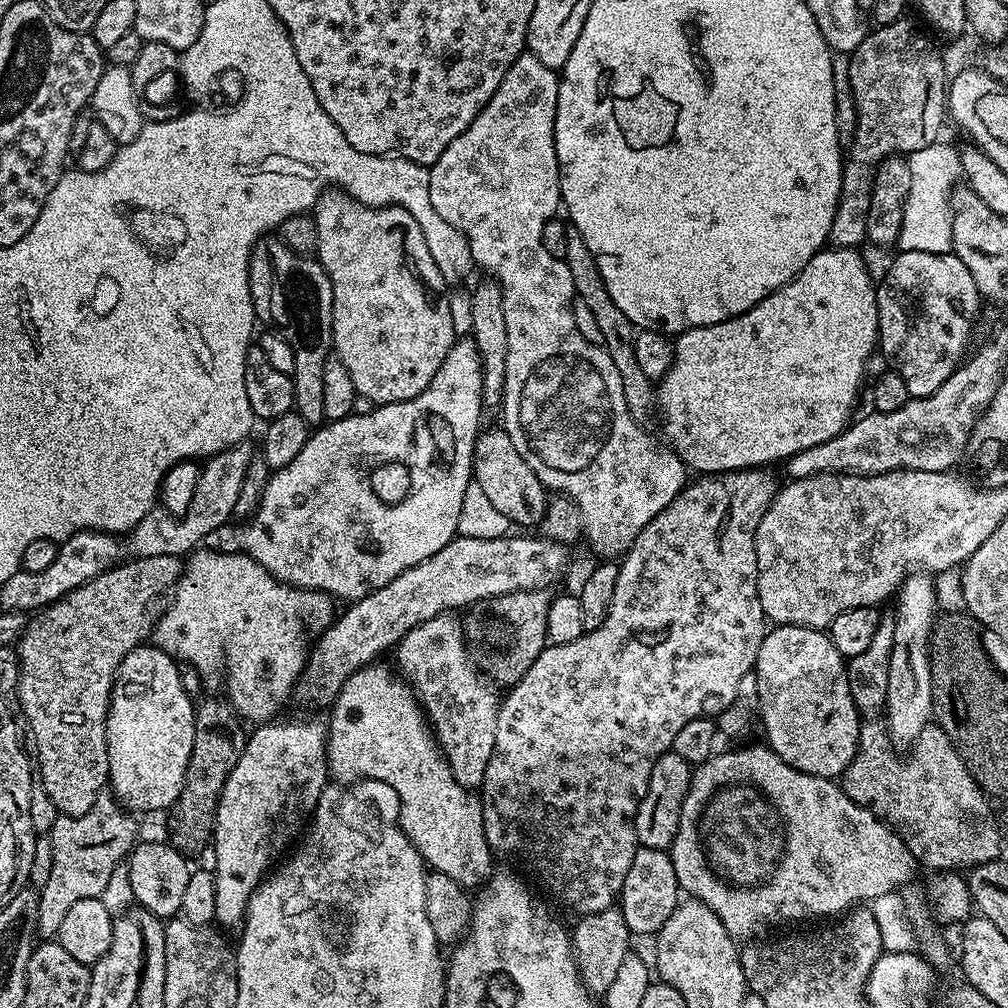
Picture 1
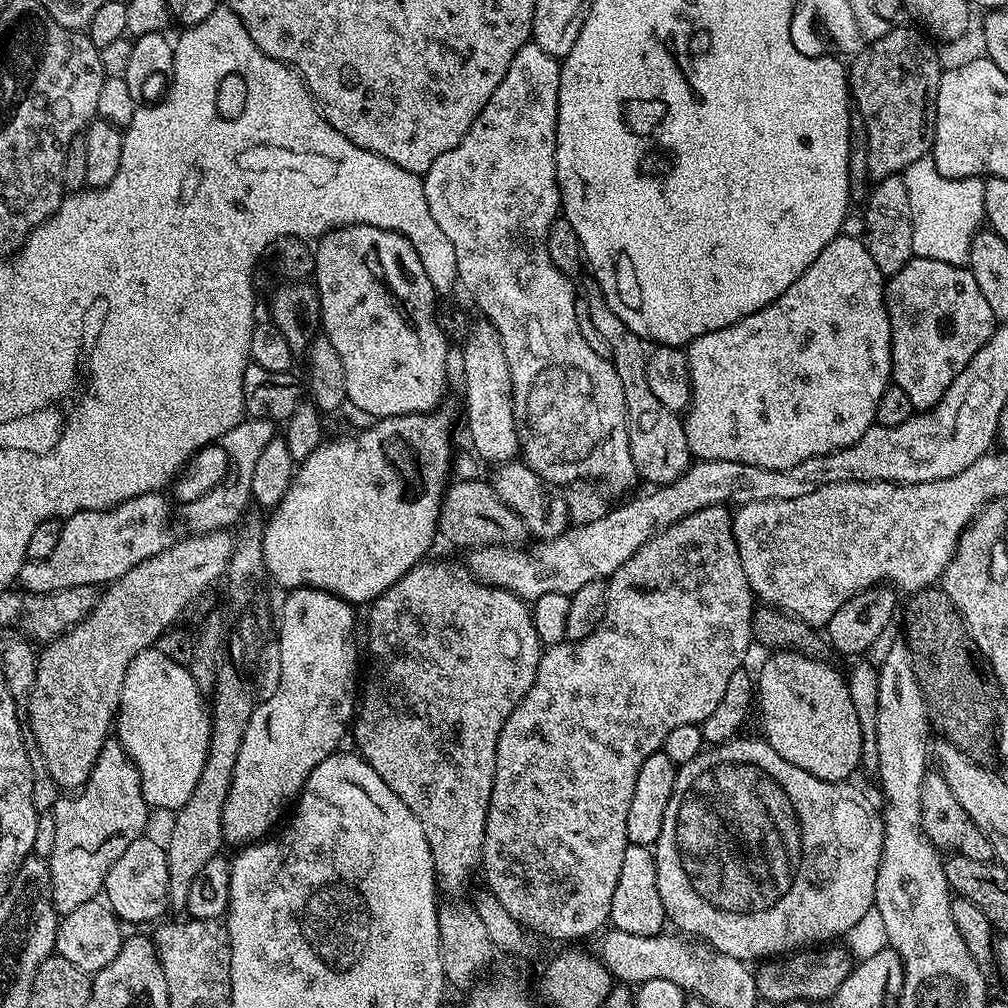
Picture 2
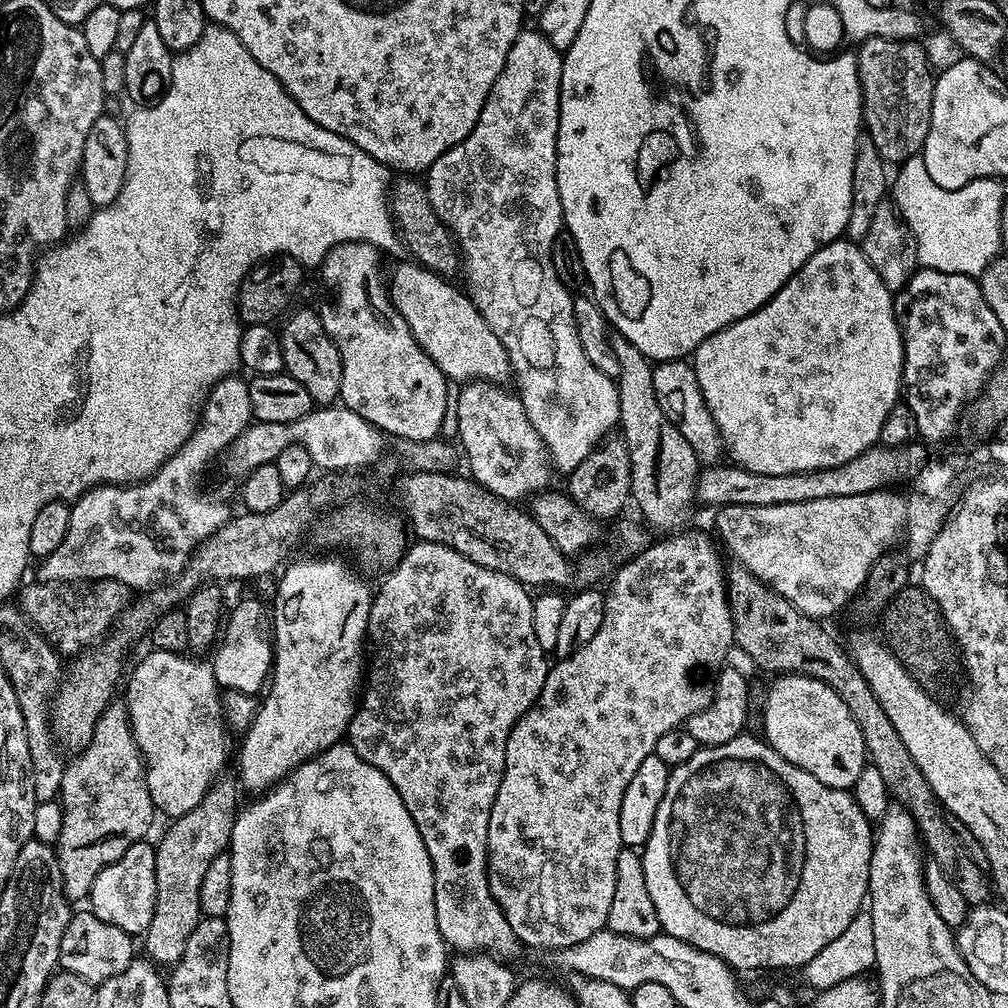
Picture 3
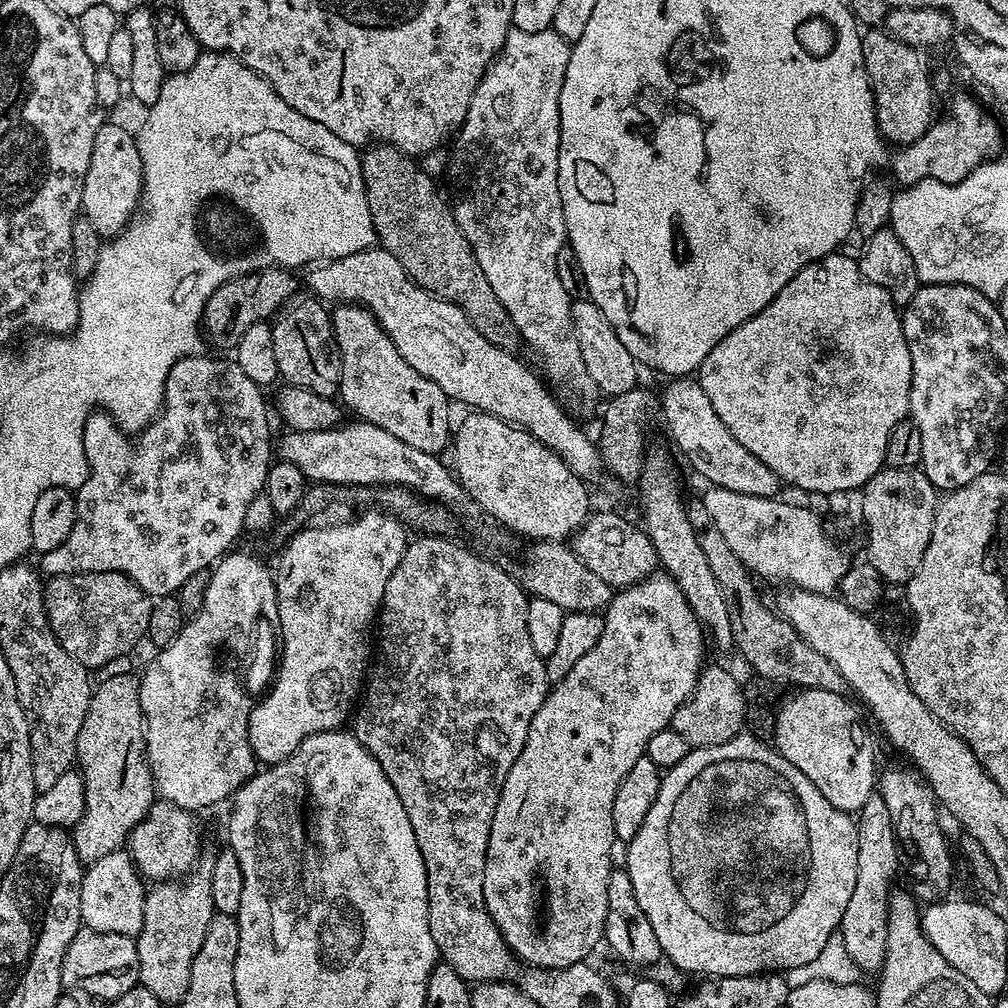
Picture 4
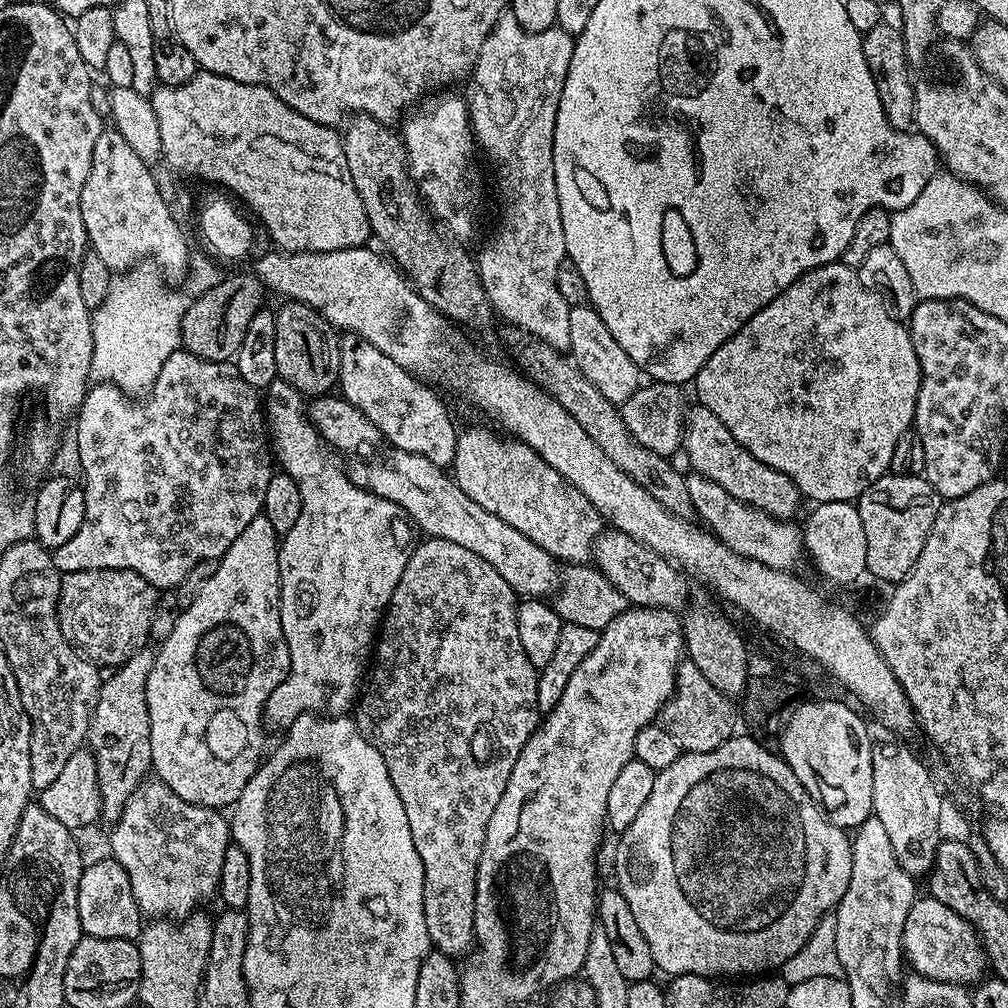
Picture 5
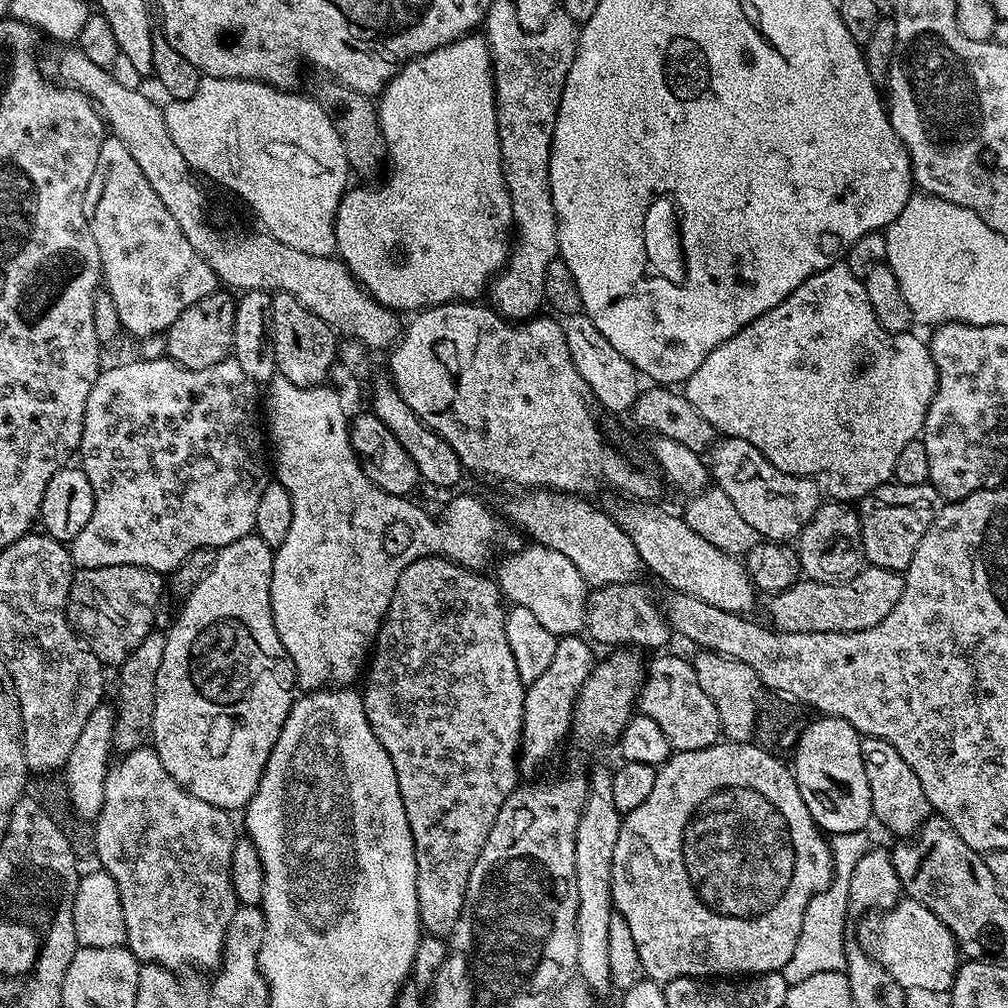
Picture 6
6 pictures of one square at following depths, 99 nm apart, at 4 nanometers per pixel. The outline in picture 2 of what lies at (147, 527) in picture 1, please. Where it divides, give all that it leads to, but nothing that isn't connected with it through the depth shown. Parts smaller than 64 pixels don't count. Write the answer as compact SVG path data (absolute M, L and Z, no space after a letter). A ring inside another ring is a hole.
M245 418L238 422L238 426L234 426L234 430L230 430L218 441L228 455L228 472L223 480L213 483L208 492L202 494L196 501L183 505L184 524L188 527L189 533L223 532L239 525L240 519L250 508L252 500L250 482L254 478L254 465L258 463L262 450L266 450L271 440L277 439L276 428L277 425L270 420Z

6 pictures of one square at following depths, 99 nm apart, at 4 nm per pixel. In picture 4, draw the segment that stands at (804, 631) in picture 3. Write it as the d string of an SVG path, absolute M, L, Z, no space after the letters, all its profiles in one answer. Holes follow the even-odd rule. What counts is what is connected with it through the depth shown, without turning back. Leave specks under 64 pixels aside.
M689 499L686 511L690 518L690 526L694 526L698 546L706 554L706 562L710 562L710 570L714 573L714 582L722 590L722 598L726 602L726 610L730 614L730 630L732 631L733 645L744 655L746 663L752 667L751 671L757 676L770 678L774 683L781 686L793 684L793 689L821 688L841 694L849 691L848 684L842 674L838 672L838 666L830 662L830 658L822 658L814 646L810 646L790 626L790 622L780 615L775 607L767 608L760 592L756 589L757 581L750 575L747 566L730 550L726 538L714 526L710 518L710 510L706 510L703 499Z

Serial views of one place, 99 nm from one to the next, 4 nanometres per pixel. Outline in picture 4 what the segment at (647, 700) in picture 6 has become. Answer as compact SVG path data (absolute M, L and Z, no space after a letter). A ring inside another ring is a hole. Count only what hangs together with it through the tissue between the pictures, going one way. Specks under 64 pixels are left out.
M709 663L707 667L701 671L700 681L697 682L696 688L692 691L692 696L683 704L678 706L678 710L674 714L670 727L678 730L678 734L682 734L682 738L686 738L686 742L692 748L709 748L715 744L726 742L730 738L741 735L744 728L744 685L732 672L727 672L720 664Z

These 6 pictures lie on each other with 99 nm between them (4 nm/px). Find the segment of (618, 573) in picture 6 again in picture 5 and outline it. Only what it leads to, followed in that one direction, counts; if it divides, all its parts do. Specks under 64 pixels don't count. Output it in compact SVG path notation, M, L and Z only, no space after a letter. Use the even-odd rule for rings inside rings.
M468 428L465 432L463 429L456 437L456 453L450 465L456 484L466 494L470 494L470 498L474 498L482 510L490 510L490 514L502 518L502 522L506 522L506 526L514 526L518 534L526 534L530 542L542 546L542 550L556 557L557 561L565 565L588 564L594 556L596 539L605 531L605 520L600 517L590 498L566 482L566 478L562 478L562 474L558 474L558 470L547 464L529 444L515 438L506 439L484 428Z

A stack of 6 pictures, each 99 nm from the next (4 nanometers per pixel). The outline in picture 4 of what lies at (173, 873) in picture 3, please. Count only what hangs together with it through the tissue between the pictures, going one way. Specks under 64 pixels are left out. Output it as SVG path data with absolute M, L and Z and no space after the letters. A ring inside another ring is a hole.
M201 851L199 860L192 865L192 871L175 882L156 882L147 889L144 898L144 917L142 930L135 937L138 950L138 966L140 967L139 983L150 994L160 999L161 1005L179 1005L186 994L186 986L190 986L190 966L194 966L194 958L198 950L202 950L202 938L206 938L206 930L210 930L212 917L217 910L214 906L214 897L210 895L210 874L214 870L216 852Z

